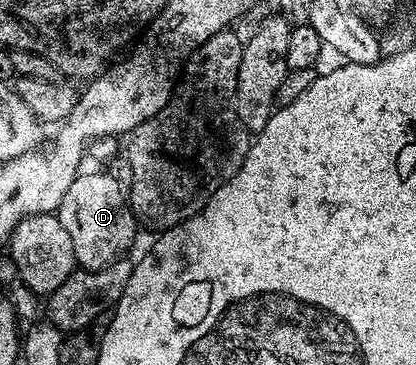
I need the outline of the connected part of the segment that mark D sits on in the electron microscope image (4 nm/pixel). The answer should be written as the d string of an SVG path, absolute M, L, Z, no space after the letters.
M77 173L66 195L62 195L58 216L62 227L66 227L70 234L74 259L81 269L101 269L121 260L136 237L138 218L128 203L121 182L119 185L108 173Z

